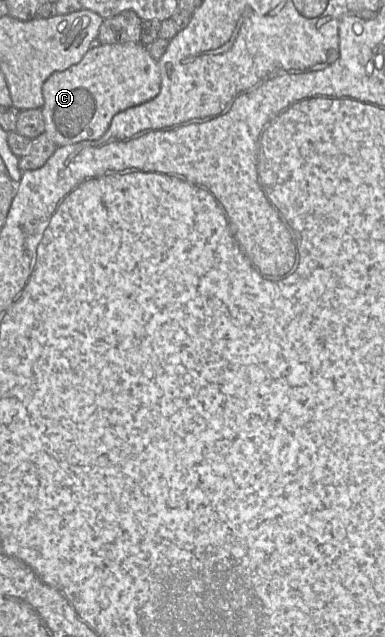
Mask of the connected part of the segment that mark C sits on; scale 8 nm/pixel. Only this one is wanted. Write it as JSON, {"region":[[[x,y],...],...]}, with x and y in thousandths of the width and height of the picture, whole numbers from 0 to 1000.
{"region":[[[364,66],[260,69],[236,74],[195,102],[164,111],[138,113],[114,129],[114,209],[148,229],[171,229],[221,220],[249,220],[281,204],[291,185],[332,171],[371,163],[410,149],[418,137],[413,102]]]}

